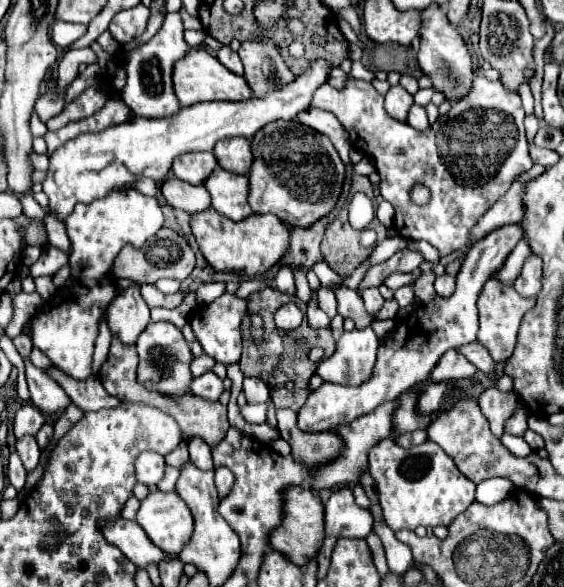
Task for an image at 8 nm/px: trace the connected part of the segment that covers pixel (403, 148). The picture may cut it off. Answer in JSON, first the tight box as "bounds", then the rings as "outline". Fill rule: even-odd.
{"bounds":[311,68,533,256],"outline":[[[481,68],[475,72],[471,92],[461,102],[453,104],[449,114],[441,116],[427,132],[417,132],[407,122],[391,118],[383,108],[383,96],[371,86],[371,82],[357,78],[347,78],[343,90],[337,90],[329,84],[319,86],[313,94],[311,106],[335,114],[337,120],[347,130],[351,146],[375,160],[377,172],[381,176],[379,182],[381,196],[395,208],[393,228],[397,236],[405,240],[427,240],[429,244],[439,248],[441,256],[465,248],[469,244],[469,232],[477,224],[477,218],[481,218],[481,214],[489,210],[509,190],[509,186],[515,182],[519,174],[527,172],[533,166],[533,160],[529,158],[527,152],[529,144],[523,126],[525,112],[519,94],[513,90],[505,90],[501,80],[487,80]],[[417,182],[425,182],[425,186],[429,186],[431,202],[425,206],[417,206],[411,200],[411,190]]]}

